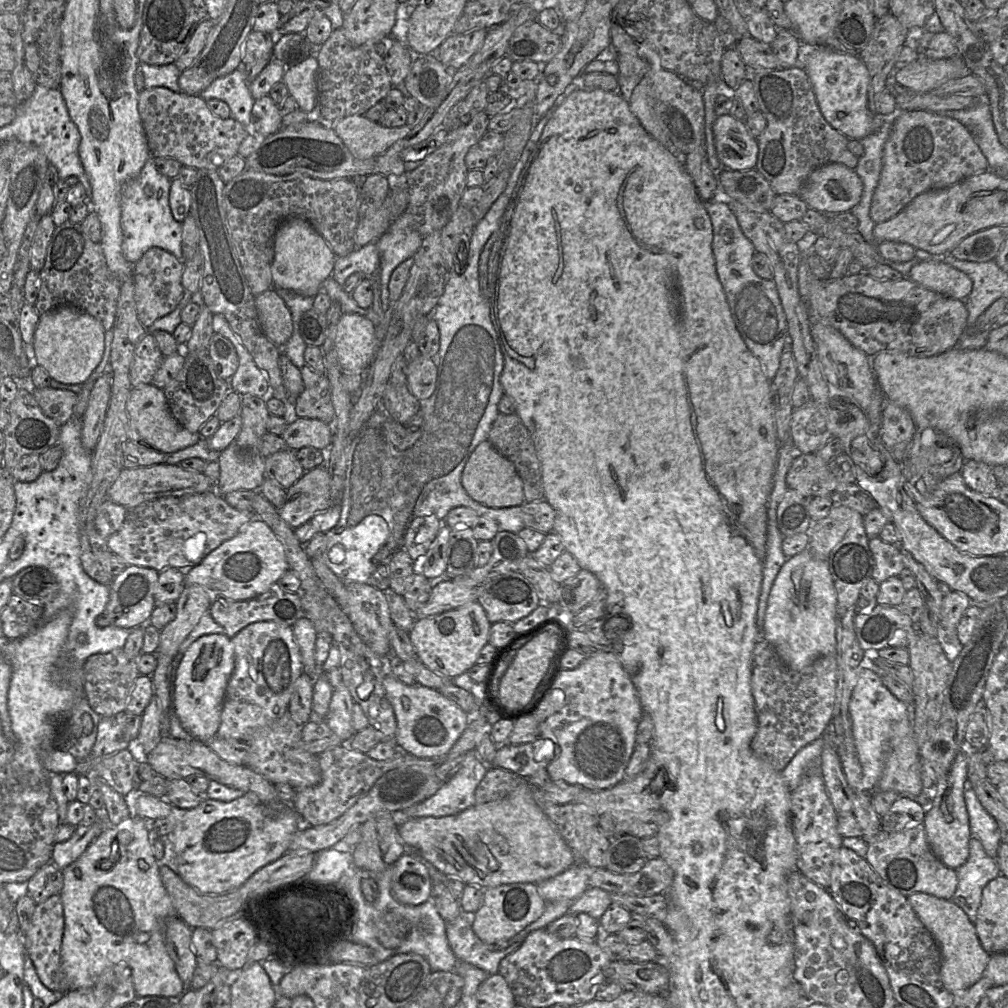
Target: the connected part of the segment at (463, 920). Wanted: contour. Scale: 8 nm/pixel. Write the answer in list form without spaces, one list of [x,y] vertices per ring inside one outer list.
[[[462,913],[452,921],[446,922],[449,946],[456,958],[476,966],[490,975],[498,974],[502,959],[516,952],[524,941],[499,950],[495,944],[482,942],[474,933],[472,925],[475,914]]]

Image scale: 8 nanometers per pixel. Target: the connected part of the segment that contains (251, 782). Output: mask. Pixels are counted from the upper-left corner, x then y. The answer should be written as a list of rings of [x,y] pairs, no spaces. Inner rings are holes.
[[[171,736],[161,737],[157,746],[145,757],[146,762],[158,773],[168,780],[186,779],[191,775],[204,776],[225,786],[241,790],[245,793],[254,793],[262,804],[281,802],[274,784],[248,766],[231,764],[220,758],[206,743],[195,738],[191,741],[175,739]]]

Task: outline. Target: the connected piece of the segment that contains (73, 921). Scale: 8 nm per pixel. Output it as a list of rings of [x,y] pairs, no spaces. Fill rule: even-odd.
[[[137,815],[130,816],[117,826],[106,827],[73,863],[62,870],[64,883],[59,893],[64,912],[61,962],[70,989],[93,987],[105,969],[125,962],[131,969],[137,997],[178,999],[185,992],[185,985],[164,941],[166,920],[176,916],[176,912],[162,883],[159,868],[160,862],[155,858],[152,847],[152,822]],[[121,831],[131,833],[129,844],[119,841]]]

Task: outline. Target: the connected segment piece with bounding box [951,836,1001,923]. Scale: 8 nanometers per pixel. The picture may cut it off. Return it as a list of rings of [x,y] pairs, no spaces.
[[[971,836],[969,839],[969,856],[963,865],[955,869],[955,872],[958,883],[951,901],[958,905],[967,914],[969,920],[974,923],[981,903],[983,888],[989,881],[1001,874],[997,858],[988,856],[979,839]]]

